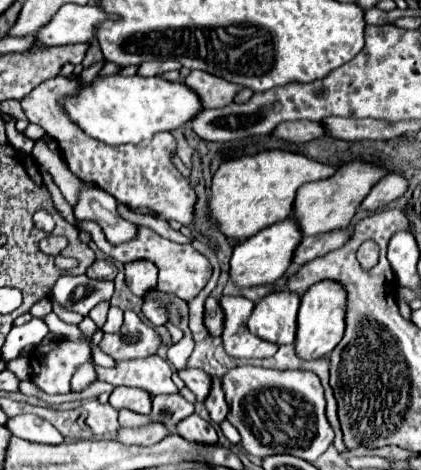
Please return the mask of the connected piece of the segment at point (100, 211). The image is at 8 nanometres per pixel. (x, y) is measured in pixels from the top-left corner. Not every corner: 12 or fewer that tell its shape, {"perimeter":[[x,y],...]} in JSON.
{"perimeter":[[95,184],[81,188],[73,214],[97,222],[113,244],[133,240],[135,224]]}

